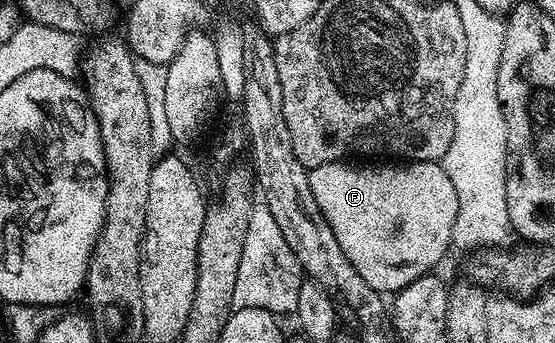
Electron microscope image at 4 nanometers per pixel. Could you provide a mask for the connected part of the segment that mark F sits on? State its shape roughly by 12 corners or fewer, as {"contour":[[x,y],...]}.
{"contour":[[437,161],[309,170],[348,263],[393,295],[451,252]]}

